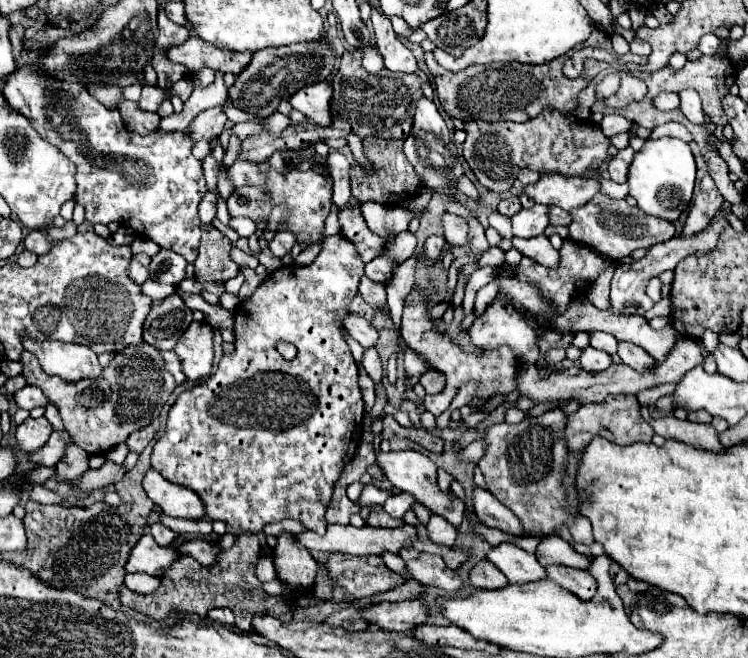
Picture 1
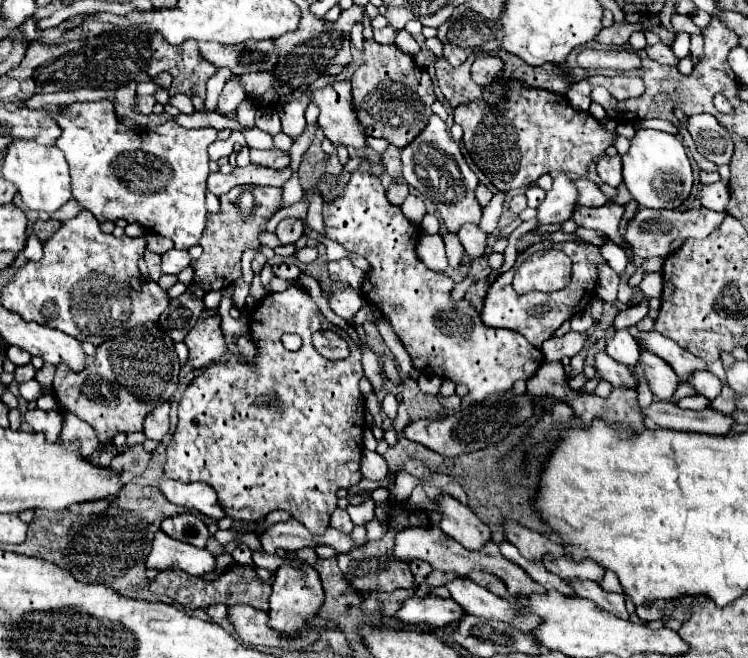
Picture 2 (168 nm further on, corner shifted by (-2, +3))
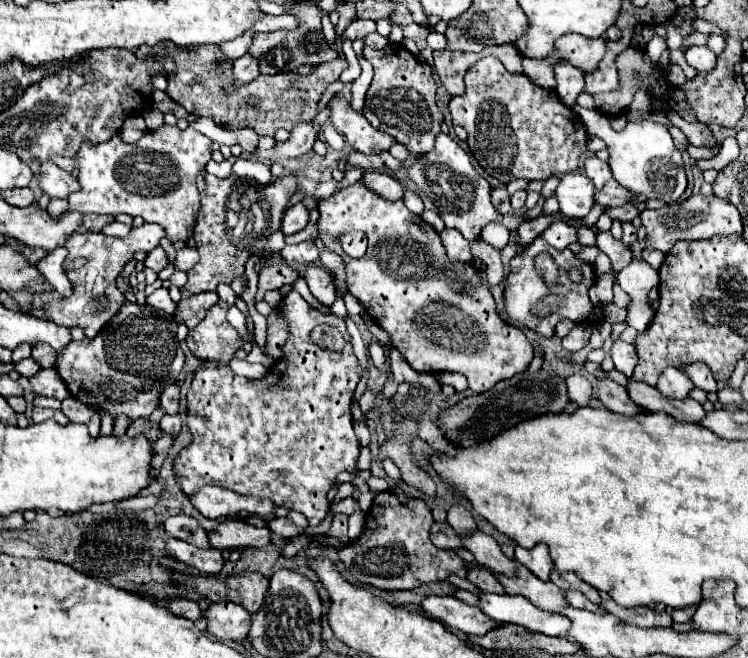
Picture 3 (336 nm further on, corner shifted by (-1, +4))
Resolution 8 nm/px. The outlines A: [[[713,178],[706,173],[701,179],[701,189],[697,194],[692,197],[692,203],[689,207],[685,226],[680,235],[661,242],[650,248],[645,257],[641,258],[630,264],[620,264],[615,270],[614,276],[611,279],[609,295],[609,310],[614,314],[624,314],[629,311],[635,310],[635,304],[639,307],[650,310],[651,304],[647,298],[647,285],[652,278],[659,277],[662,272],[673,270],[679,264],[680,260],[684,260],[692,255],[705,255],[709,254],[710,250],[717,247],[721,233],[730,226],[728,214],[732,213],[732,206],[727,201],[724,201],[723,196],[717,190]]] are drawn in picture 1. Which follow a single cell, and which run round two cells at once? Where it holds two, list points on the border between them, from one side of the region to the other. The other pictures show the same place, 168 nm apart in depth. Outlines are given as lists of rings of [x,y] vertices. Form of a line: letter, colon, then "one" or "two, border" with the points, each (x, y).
A: two, border (723, 200), (703, 229), (688, 235), (680, 235)

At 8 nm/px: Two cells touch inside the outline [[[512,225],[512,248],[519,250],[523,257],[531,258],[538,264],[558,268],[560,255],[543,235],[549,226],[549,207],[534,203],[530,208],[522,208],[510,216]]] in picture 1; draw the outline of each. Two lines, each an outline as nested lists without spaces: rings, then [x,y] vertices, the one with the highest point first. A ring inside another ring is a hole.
[[[534,203],[530,208],[522,208],[510,216],[513,237],[530,239],[543,235],[549,226],[549,207]]]
[[[540,235],[530,239],[514,237],[511,242],[512,248],[519,250],[523,257],[531,258],[542,266],[558,268],[559,252],[553,248],[547,236]]]

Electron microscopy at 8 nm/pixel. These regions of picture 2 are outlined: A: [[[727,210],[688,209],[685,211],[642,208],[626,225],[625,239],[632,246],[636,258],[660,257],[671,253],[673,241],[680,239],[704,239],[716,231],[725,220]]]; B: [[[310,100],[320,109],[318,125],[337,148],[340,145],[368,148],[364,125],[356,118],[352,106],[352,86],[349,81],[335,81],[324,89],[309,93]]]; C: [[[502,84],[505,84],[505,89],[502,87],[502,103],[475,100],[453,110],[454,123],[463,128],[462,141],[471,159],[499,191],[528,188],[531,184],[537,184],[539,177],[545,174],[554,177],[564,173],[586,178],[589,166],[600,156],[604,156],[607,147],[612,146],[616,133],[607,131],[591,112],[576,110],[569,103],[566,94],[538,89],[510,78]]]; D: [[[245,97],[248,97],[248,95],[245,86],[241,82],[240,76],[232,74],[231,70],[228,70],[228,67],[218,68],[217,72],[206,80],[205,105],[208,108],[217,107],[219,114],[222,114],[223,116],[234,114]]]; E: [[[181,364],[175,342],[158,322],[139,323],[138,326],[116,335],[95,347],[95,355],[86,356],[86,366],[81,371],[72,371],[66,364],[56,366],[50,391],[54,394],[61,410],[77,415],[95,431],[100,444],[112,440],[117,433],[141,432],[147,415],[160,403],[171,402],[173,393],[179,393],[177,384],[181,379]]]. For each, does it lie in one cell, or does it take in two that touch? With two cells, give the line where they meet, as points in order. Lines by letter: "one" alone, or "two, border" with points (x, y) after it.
A: one
B: one
C: one
D: two, border (232, 74), (220, 90), (217, 106)
E: one

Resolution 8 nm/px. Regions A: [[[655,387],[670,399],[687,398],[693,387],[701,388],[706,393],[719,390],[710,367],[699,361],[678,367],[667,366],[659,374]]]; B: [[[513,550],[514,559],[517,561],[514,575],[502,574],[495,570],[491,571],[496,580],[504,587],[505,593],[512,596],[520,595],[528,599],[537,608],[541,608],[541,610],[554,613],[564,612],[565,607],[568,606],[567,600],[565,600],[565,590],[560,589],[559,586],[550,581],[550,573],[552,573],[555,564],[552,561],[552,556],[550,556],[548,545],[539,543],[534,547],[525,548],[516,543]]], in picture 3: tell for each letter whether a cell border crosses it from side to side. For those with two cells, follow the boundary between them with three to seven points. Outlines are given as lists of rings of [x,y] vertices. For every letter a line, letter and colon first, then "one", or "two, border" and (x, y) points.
A: two, border (677, 369), (687, 377), (694, 386)
B: two, border (517, 563), (519, 562), (524, 565), (542, 580), (549, 581)

